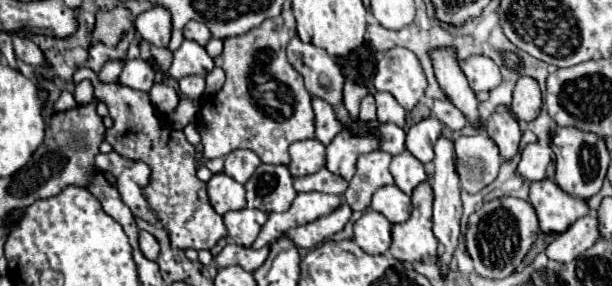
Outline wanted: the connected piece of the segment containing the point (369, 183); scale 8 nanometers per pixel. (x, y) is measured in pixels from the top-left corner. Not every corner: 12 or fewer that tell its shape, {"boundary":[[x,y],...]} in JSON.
{"boundary":[[360,155],[344,193],[354,211],[368,209],[378,187],[394,183],[392,155]]}

